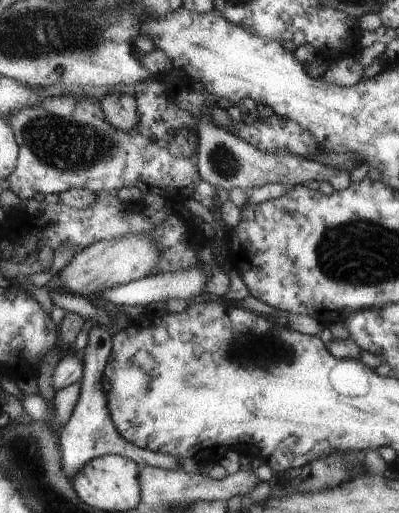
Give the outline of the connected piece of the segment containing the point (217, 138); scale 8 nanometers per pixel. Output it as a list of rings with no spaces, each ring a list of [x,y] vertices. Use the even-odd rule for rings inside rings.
[[[203,119],[199,127],[199,169],[204,181],[210,182],[216,188],[244,188],[250,193],[253,188],[264,184],[296,184],[307,185],[310,180],[328,180],[334,191],[347,189],[352,184],[350,173],[338,170],[332,166],[324,166],[286,151],[263,151],[253,144],[242,140],[239,136],[212,125]]]

